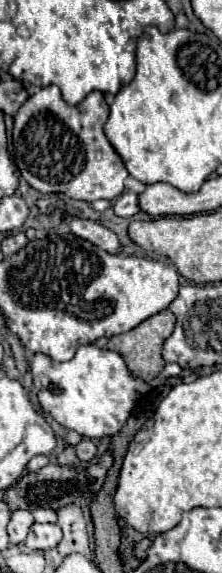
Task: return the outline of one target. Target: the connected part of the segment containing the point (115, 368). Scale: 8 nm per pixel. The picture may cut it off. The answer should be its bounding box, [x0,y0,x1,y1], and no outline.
[31,344,153,440]

